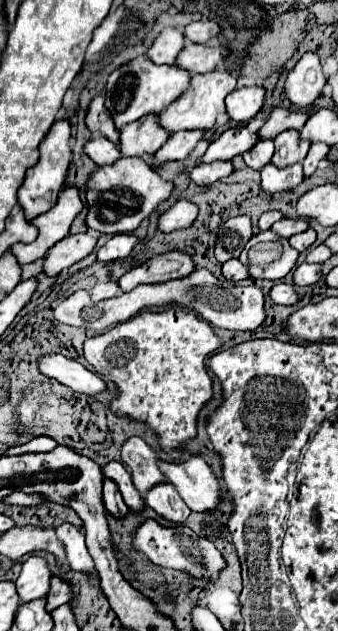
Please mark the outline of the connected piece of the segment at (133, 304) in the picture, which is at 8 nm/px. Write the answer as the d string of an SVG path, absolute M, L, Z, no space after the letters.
M206 268L194 270L186 278L174 278L174 280L160 282L160 284L140 284L132 292L124 292L118 298L108 298L108 300L100 300L100 302L94 302L86 290L78 290L72 296L68 296L60 306L56 306L54 318L62 324L68 324L68 326L106 330L114 324L120 324L120 322L136 316L142 308L158 308L158 306L168 306L168 304L176 304L176 306L194 310L212 326L226 328L226 330L254 330L266 318L264 294L260 288L234 286L228 280L220 282Z

